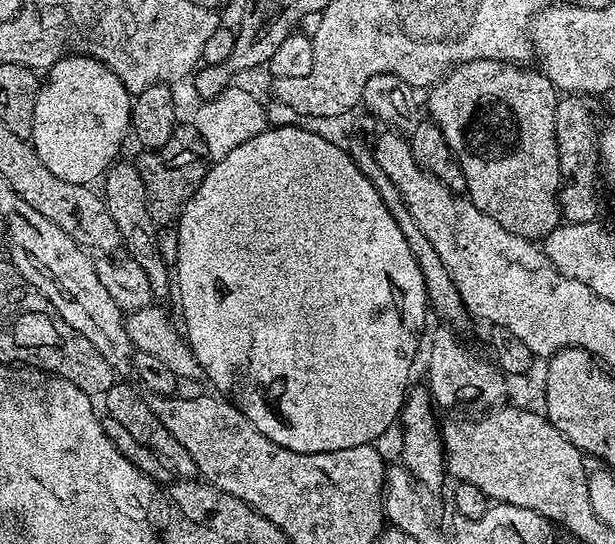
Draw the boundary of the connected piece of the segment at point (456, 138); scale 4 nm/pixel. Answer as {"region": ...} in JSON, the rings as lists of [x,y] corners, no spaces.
{"region":[[[477,57],[475,61],[466,61],[463,65],[451,68],[444,80],[429,90],[430,98],[427,101],[425,98],[424,109],[429,120],[434,121],[436,127],[440,127],[440,131],[444,135],[444,143],[448,143],[448,147],[454,152],[454,158],[460,163],[460,171],[464,171],[466,180],[464,193],[468,200],[477,209],[484,211],[484,215],[496,219],[496,223],[500,223],[500,227],[504,227],[504,231],[512,231],[512,235],[526,237],[529,241],[537,242],[539,239],[549,236],[563,220],[562,209],[558,205],[558,188],[562,186],[562,176],[560,175],[560,159],[556,147],[556,107],[560,100],[560,90],[546,78],[545,73],[537,68],[534,68],[535,70],[526,68],[530,67],[522,63],[497,61],[483,57]]]}

